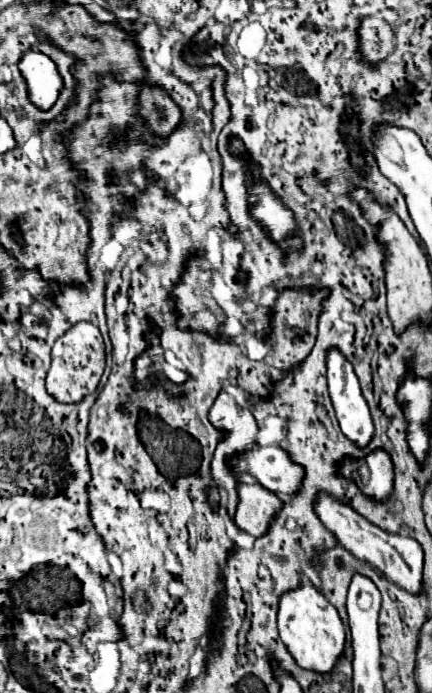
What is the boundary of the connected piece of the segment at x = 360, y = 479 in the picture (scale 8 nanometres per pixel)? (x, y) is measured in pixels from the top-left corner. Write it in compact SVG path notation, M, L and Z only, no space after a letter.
M375 451L359 461L345 459L339 473L355 479L359 489L373 499L385 499L393 489L393 465L385 451Z

